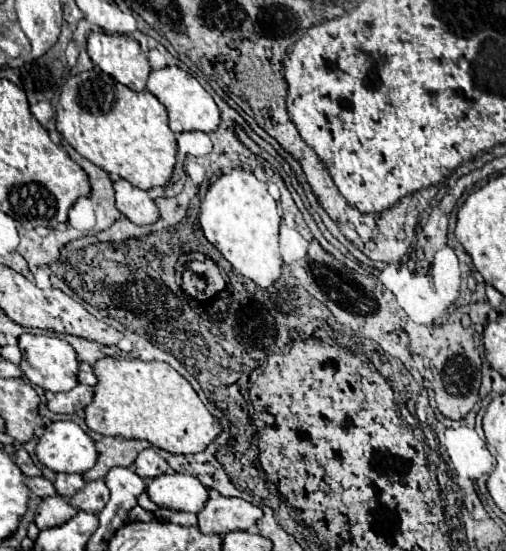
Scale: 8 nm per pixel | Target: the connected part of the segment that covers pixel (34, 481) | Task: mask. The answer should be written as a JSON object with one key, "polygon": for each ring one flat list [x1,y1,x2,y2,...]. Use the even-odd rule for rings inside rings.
{"polygon":[[26,476,26,478,24,478,24,484,30,488,32,494,36,494,36,496,40,496,40,498,56,496,56,490,54,490,52,482,46,480,44,476,38,476,38,478,30,478,30,476]]}

